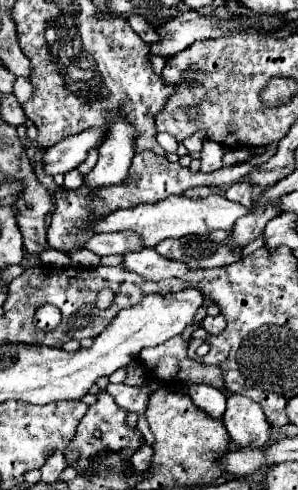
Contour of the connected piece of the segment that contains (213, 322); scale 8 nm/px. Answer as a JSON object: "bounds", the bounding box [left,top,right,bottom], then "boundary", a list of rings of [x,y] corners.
{"bounds":[202,314,226,334],"boundary":[[[222,314],[218,316],[206,316],[202,326],[210,332],[210,334],[220,334],[224,328],[226,328],[226,318]]]}

